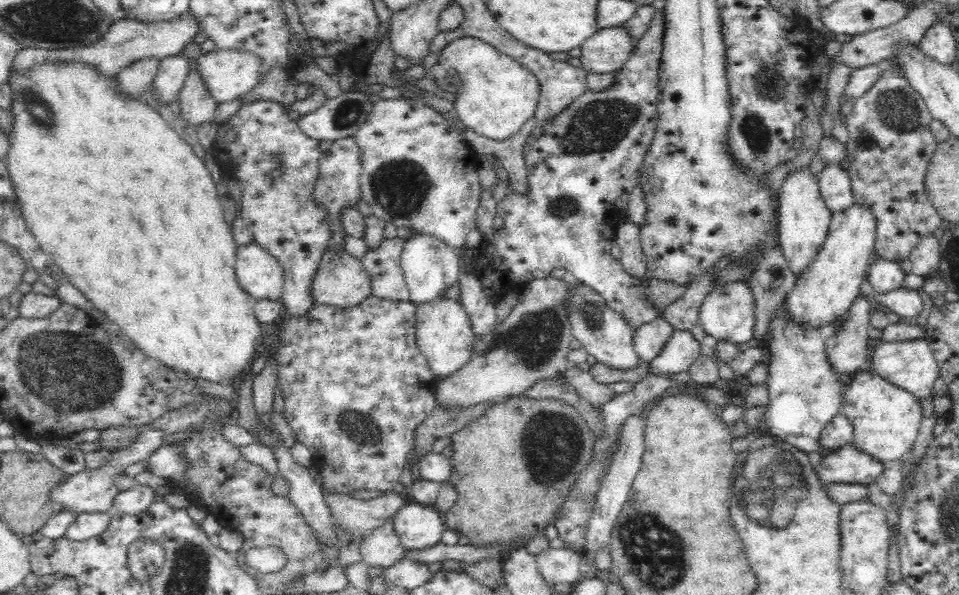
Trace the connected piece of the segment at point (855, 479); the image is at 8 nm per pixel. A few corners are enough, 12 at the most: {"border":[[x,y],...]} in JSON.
{"border":[[851,443],[811,465],[823,484],[872,484],[884,463]]}

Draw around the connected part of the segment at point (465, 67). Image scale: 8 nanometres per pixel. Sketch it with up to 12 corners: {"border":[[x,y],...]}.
{"border":[[478,38],[438,54],[428,78],[456,71],[466,129],[506,140],[535,112],[530,70]]}

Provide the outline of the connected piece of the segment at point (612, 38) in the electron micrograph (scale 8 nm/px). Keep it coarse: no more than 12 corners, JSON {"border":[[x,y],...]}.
{"border":[[624,25],[580,46],[586,72],[612,73],[635,50]]}

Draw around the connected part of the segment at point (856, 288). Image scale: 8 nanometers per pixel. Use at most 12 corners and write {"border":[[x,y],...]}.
{"border":[[835,213],[822,249],[783,298],[788,317],[821,328],[860,294],[875,217]]}

